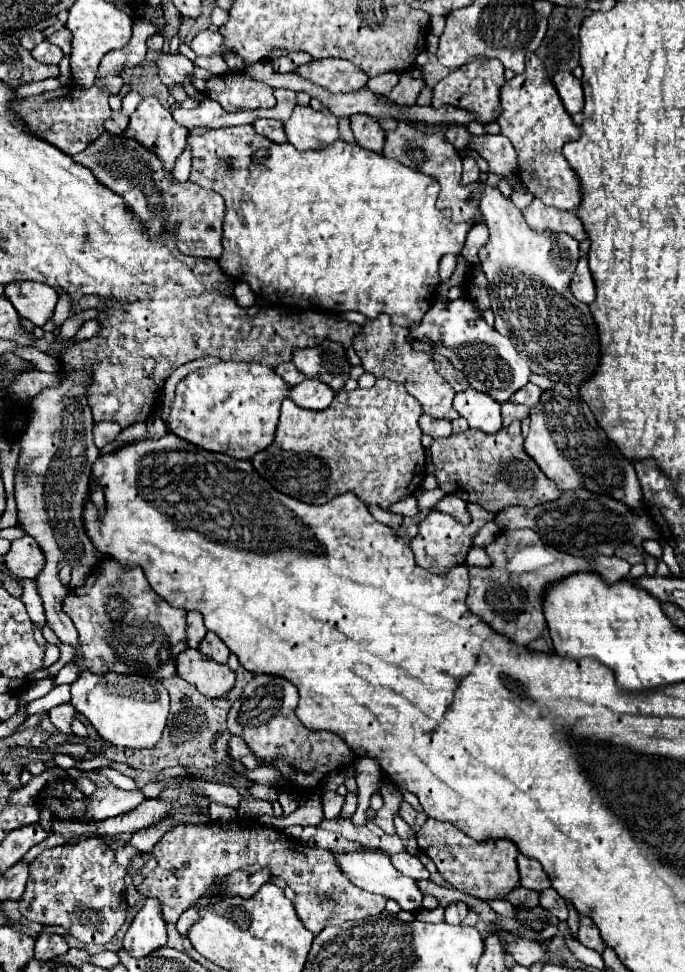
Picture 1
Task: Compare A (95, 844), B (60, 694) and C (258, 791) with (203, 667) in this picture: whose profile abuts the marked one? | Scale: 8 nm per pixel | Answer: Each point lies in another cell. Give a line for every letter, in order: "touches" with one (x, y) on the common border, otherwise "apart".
A: apart
B: apart
C: apart

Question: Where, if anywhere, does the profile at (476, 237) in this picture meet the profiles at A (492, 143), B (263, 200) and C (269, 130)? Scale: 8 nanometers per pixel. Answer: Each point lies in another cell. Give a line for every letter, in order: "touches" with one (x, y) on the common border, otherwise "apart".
A: apart
B: touches (465, 239)
C: apart

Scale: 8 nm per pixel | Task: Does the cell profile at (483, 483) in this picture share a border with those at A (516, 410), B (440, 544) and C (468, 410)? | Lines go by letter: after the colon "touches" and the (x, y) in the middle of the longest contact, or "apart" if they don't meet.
A: touches (511, 423)
B: touches (481, 506)
C: touches (485, 431)

